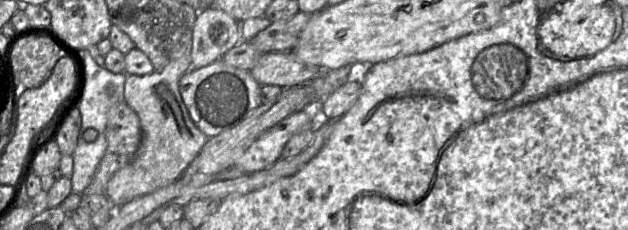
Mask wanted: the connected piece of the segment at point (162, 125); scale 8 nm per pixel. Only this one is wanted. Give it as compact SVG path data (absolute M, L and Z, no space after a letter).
M191 48L161 71L126 76L125 102L139 117L142 139L134 158L115 172L108 183L106 196L113 206L122 206L180 179L208 139L190 118L179 92L181 77L192 68Z

